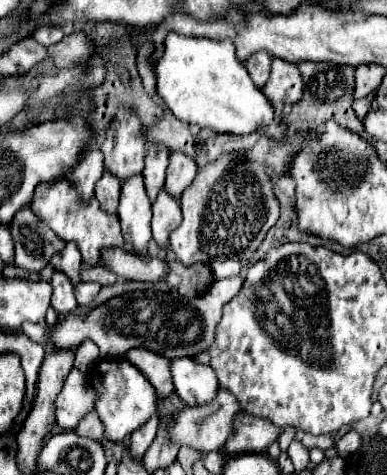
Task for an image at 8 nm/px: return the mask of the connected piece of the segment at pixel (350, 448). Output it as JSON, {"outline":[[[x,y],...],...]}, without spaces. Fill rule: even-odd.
{"outline":[[[349,431],[349,433],[345,433],[337,443],[335,443],[335,447],[337,447],[337,453],[341,455],[341,457],[347,457],[347,455],[351,455],[351,453],[355,453],[357,449],[359,449],[359,445],[361,445],[361,435],[357,433],[357,431]]]}

